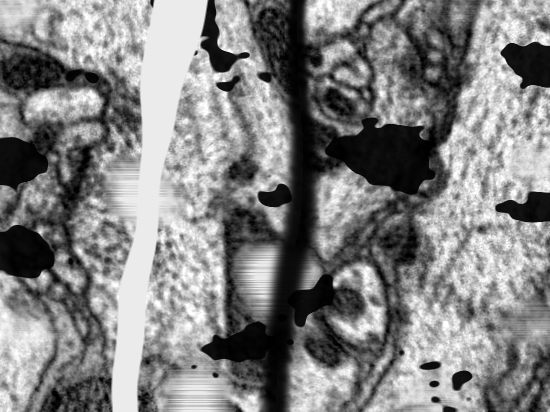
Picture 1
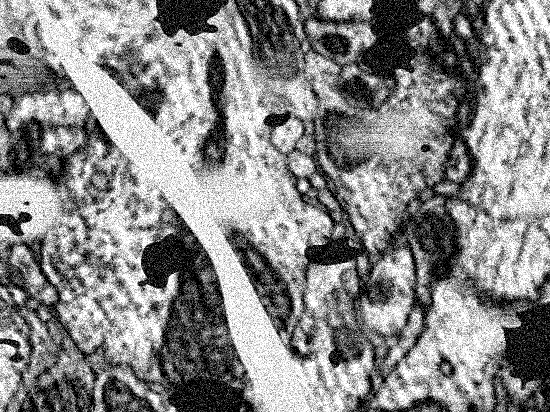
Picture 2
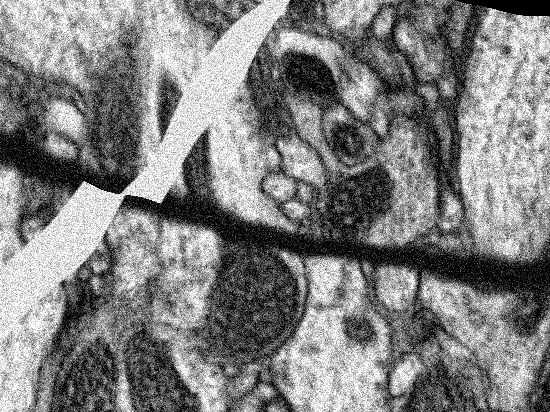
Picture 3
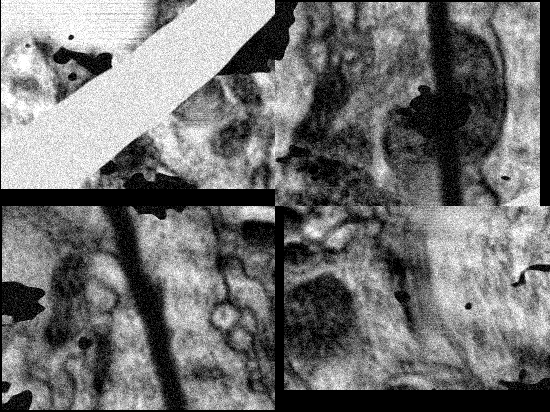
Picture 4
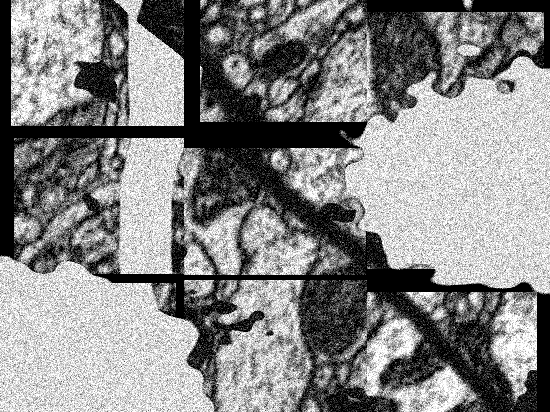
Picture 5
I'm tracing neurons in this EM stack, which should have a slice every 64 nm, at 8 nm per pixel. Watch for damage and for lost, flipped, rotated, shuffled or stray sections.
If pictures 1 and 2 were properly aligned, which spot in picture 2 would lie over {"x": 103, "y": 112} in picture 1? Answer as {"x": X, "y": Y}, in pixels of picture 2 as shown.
{"x": 84, "y": 122}

